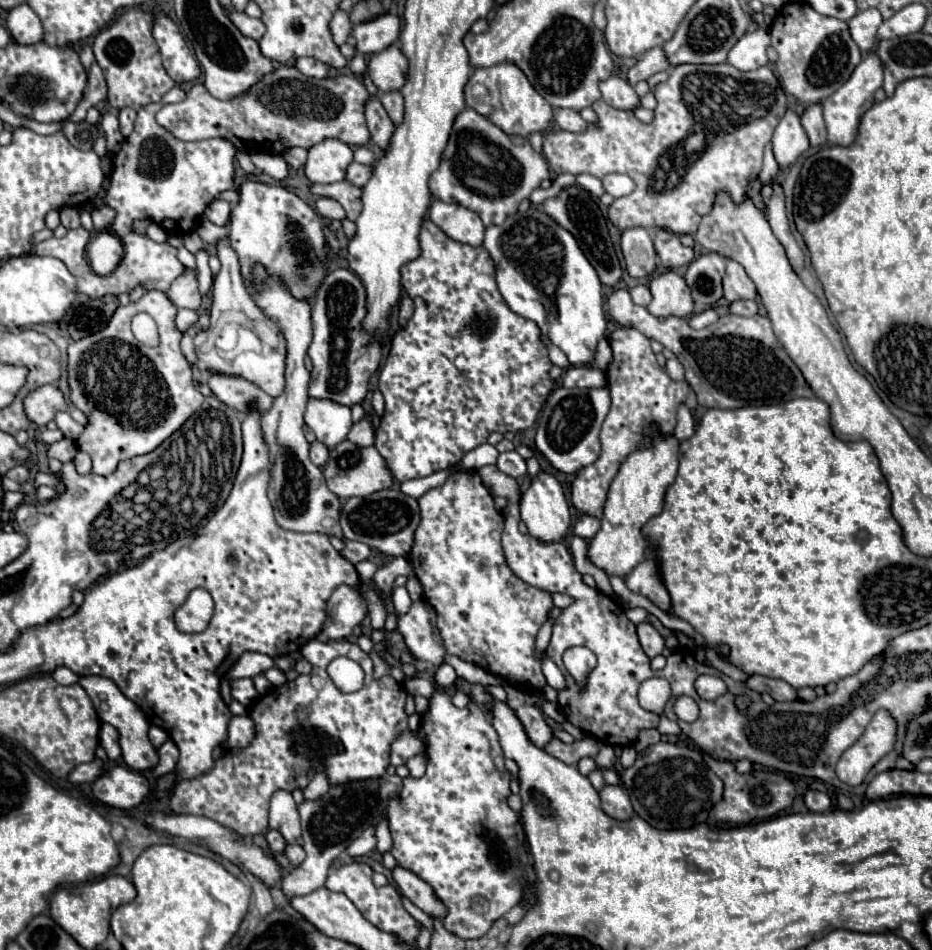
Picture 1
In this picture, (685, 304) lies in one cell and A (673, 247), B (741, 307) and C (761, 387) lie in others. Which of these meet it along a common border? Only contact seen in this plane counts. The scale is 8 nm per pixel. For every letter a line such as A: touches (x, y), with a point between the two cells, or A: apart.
A: touches (672, 269)
B: apart
C: touches (664, 317)

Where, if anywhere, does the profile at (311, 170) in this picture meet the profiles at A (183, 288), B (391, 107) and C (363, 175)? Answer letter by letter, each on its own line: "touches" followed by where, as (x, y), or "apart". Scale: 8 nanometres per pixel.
A: apart
B: apart
C: touches (346, 169)

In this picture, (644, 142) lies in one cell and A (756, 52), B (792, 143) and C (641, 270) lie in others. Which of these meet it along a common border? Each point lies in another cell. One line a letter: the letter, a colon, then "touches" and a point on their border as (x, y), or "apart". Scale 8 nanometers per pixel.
A: touches (745, 70)
B: touches (776, 125)
C: touches (637, 226)

